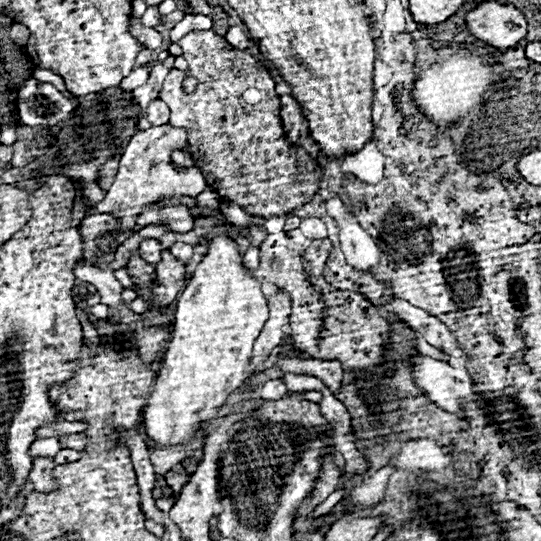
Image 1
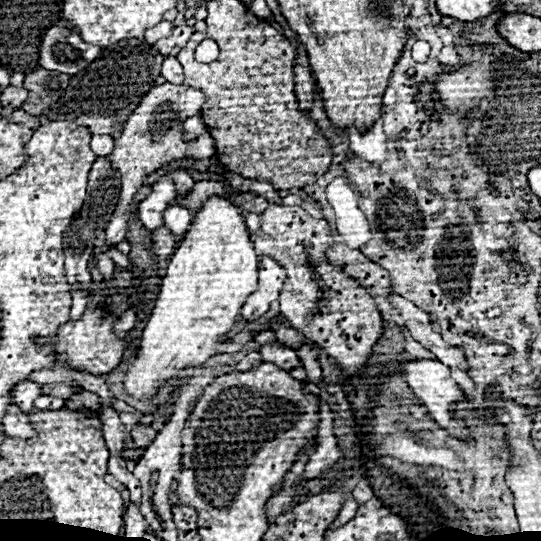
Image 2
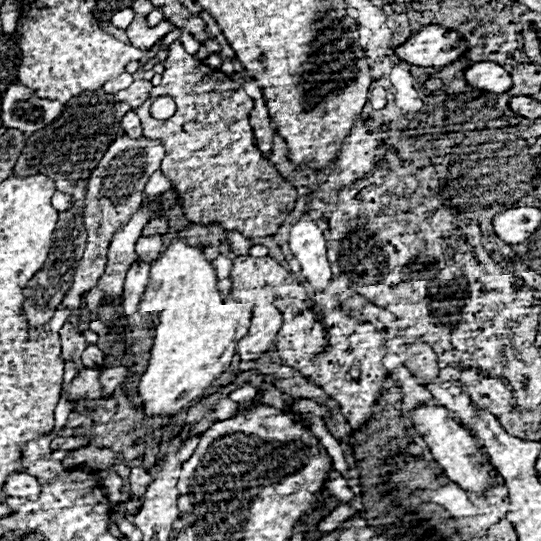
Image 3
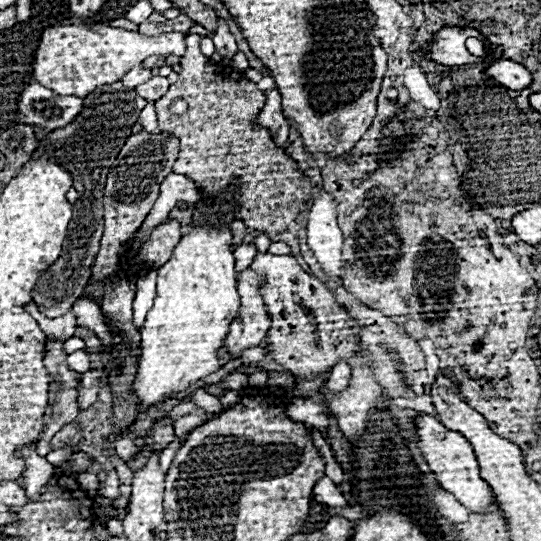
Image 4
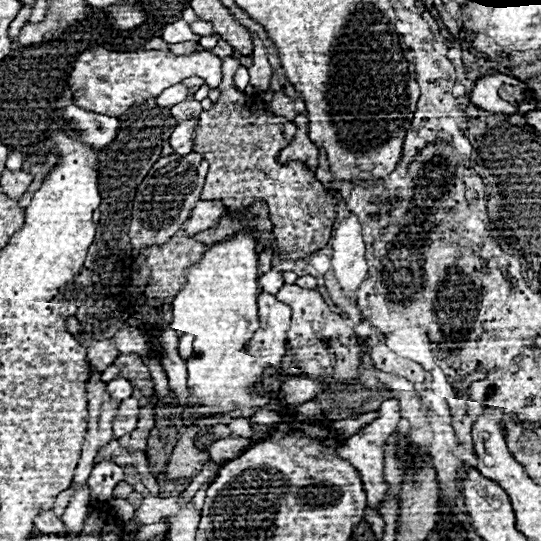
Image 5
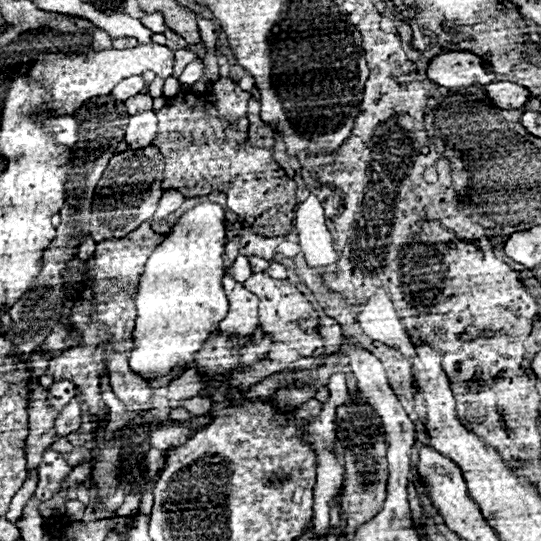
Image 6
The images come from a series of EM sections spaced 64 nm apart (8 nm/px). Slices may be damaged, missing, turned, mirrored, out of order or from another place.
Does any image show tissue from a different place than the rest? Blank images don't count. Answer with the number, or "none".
none

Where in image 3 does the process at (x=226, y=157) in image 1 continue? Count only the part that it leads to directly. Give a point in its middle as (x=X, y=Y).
(x=211, y=157)

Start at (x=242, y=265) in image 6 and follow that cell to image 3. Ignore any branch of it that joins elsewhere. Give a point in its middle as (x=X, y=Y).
(x=224, y=265)

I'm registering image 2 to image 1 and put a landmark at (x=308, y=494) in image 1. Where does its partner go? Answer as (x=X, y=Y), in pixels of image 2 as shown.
(x=272, y=471)

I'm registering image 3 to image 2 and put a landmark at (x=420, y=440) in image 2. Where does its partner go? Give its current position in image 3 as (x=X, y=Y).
(x=419, y=481)

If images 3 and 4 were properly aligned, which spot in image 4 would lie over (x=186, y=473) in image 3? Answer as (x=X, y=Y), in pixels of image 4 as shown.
(x=172, y=476)

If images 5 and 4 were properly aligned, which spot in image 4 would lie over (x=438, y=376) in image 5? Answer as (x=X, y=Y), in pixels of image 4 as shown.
(x=423, y=334)

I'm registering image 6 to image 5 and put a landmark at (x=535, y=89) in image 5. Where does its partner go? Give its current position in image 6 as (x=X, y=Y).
(x=485, y=61)

